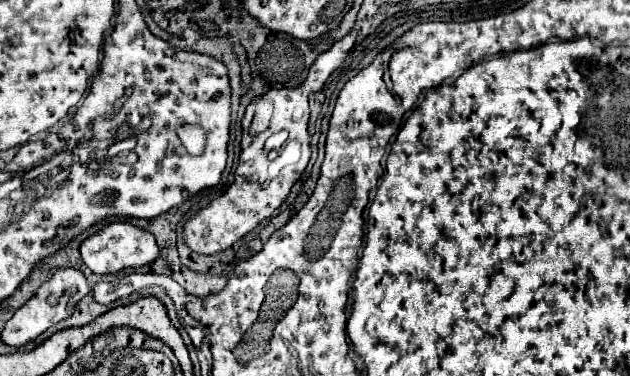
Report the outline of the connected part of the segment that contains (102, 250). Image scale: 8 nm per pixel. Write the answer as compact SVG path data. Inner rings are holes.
M128 222L108 224L100 232L86 238L82 242L82 246L80 246L80 252L82 252L82 262L94 274L116 274L116 272L120 272L124 268L136 268L140 264L152 264L160 254L154 236L150 232L138 228L138 226L128 224Z

